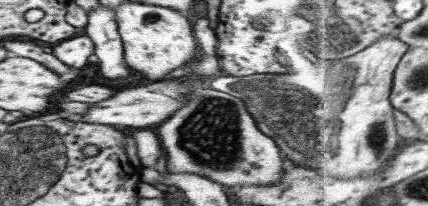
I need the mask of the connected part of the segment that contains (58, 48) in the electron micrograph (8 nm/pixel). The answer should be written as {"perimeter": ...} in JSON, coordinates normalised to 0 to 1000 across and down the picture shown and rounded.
{"perimeter":[[[182,160],[175,180],[136,204],[119,262],[154,325],[194,330],[217,282],[217,204],[203,170]]]}

